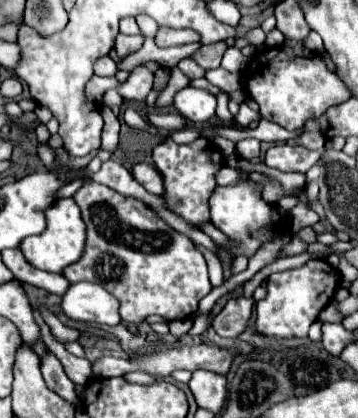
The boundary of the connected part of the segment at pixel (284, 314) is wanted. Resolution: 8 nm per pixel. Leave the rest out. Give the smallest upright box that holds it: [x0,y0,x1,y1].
[256,260,340,338]

